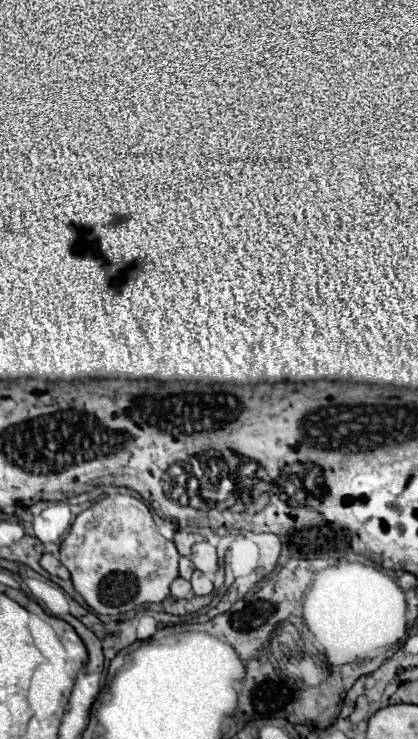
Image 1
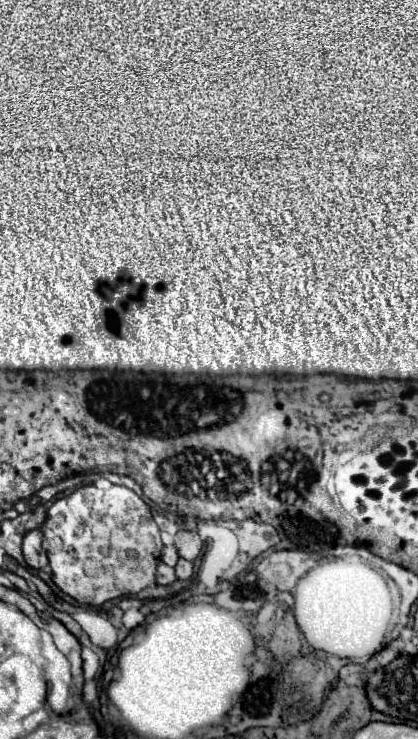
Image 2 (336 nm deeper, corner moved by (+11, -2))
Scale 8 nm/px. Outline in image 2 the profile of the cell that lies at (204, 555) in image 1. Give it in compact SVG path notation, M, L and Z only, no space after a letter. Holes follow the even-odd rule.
M179 530L175 534L175 548L179 552L181 558L185 560L195 560L203 548L203 542L199 538L197 532L189 532L189 530Z

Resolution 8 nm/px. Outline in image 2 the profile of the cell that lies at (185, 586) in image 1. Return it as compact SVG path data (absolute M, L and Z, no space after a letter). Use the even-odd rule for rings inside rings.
M159 562L159 566L157 566L157 584L163 584L163 586L173 584L175 578L177 578L175 570L171 566L165 566L163 562Z

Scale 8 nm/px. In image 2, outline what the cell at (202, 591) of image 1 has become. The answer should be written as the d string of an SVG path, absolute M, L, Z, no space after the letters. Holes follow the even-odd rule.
M179 558L177 566L175 566L175 572L177 572L179 580L189 580L191 574L193 574L193 562L189 562L185 558Z

